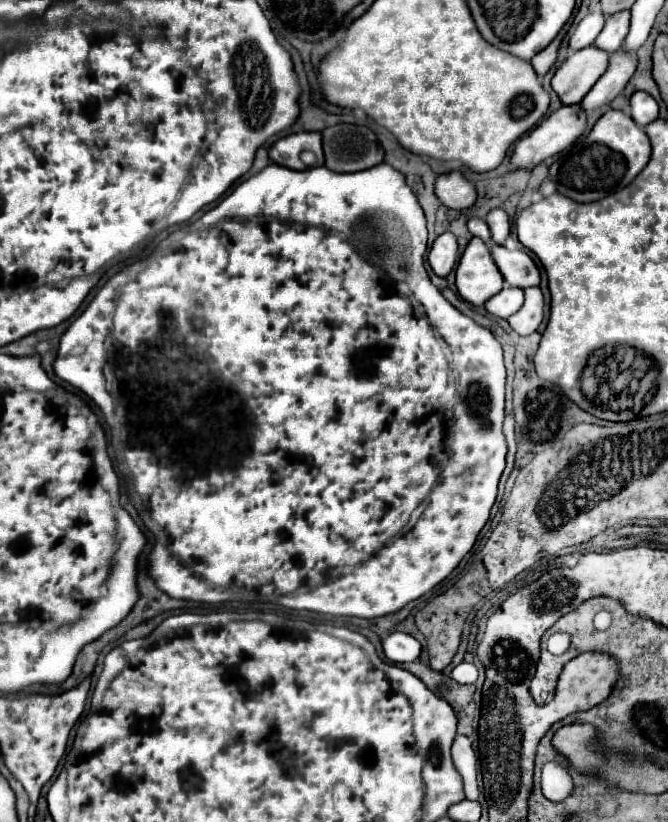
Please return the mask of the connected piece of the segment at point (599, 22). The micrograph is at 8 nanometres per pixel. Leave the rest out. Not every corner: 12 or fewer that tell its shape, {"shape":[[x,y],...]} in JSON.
{"shape":[[602,11],[586,15],[570,37],[570,49],[592,45],[604,29]]}

